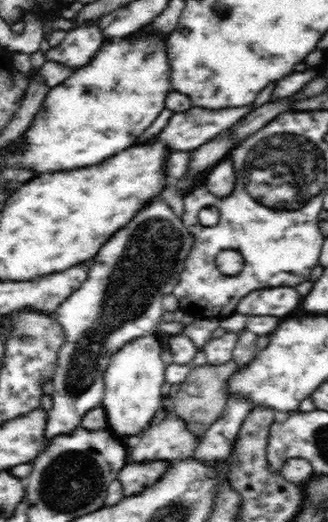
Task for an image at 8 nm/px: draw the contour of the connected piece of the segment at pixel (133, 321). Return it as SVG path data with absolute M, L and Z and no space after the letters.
M160 198L146 204L125 226L94 256L88 280L56 309L67 342L56 360L53 406L44 429L44 447L52 438L79 428L87 412L101 406L103 372L116 351L132 340L157 333L164 314L162 298L179 284L186 258L192 252L194 237L182 218Z

